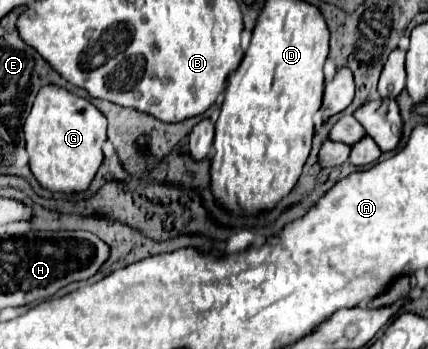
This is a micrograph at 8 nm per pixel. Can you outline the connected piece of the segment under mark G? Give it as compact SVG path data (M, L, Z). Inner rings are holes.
M46 86L38 92L34 106L24 120L24 138L30 156L30 172L38 184L48 192L78 194L90 188L102 164L106 118L88 100L58 86Z

